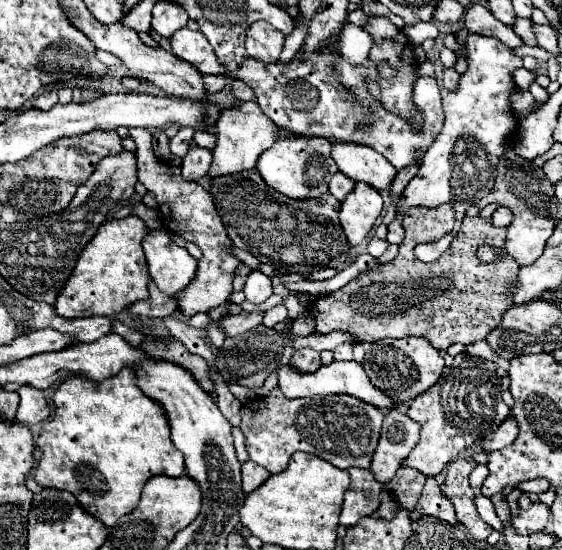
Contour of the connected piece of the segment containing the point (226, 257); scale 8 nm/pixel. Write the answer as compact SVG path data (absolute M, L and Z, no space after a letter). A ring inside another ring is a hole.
M132 128L130 136L134 138L134 142L138 146L138 150L136 150L138 180L156 196L162 224L170 232L174 232L176 236L200 246L202 254L204 254L202 260L198 262L198 272L196 272L194 282L190 282L186 286L186 292L182 292L182 296L178 296L178 300L176 300L178 310L184 316L194 316L198 312L208 312L212 308L218 308L232 294L232 276L234 276L234 270L240 264L240 260L230 250L232 242L230 242L230 238L222 226L222 218L220 218L220 214L212 202L210 192L196 182L182 180L180 168L168 166L164 162L158 164L160 160L156 160L156 156L154 156L152 134L148 130Z

